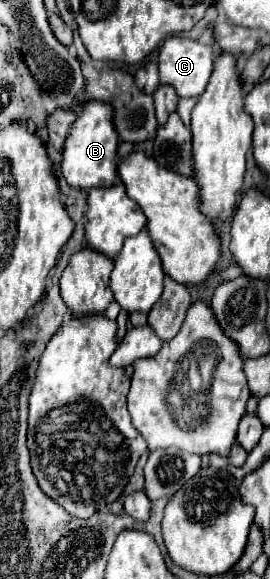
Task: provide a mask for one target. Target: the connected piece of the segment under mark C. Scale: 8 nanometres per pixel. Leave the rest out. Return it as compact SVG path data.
M169 36L163 42L159 50L159 84L173 86L179 98L201 96L211 78L211 72L213 72L213 50L209 44L181 36Z

